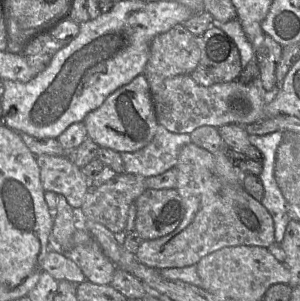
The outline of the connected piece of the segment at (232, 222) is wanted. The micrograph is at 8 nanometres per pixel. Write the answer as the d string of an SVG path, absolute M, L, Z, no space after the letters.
M194 143L181 148L177 168L176 191L183 199L185 215L170 234L143 240L135 256L148 267L162 270L196 265L204 256L233 246L261 246L275 243L275 225L269 211L243 186L223 186L216 175L213 154Z

